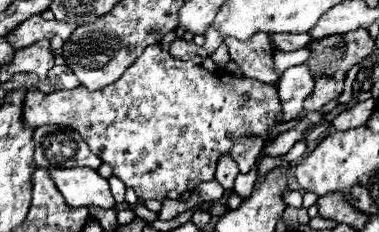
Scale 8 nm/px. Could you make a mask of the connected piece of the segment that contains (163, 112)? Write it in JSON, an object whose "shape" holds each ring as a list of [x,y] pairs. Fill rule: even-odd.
{"shape":[[[149,45],[113,85],[97,91],[75,87],[47,95],[31,87],[27,91],[27,105],[23,109],[23,121],[33,129],[53,123],[79,131],[81,137],[85,137],[89,149],[103,163],[111,165],[113,175],[119,177],[127,187],[135,189],[143,201],[161,201],[171,189],[185,193],[193,191],[203,181],[211,181],[219,157],[229,153],[233,141],[243,135],[261,135],[265,141],[269,141],[271,137],[267,137],[267,129],[275,125],[277,115],[281,115],[281,103],[275,85],[265,85],[257,79],[245,79],[225,71],[209,73],[193,61],[171,57],[159,45]]]}

